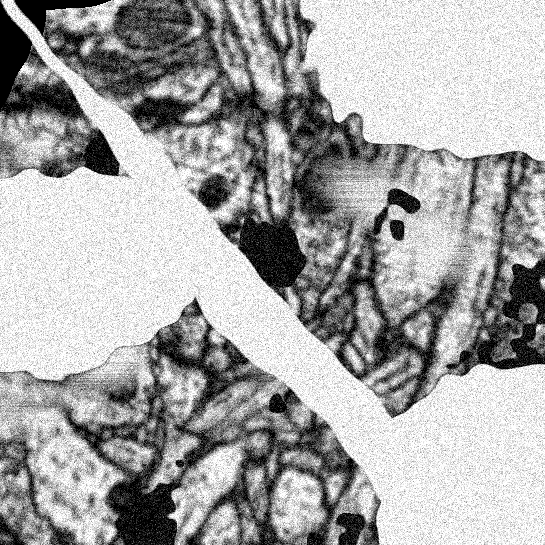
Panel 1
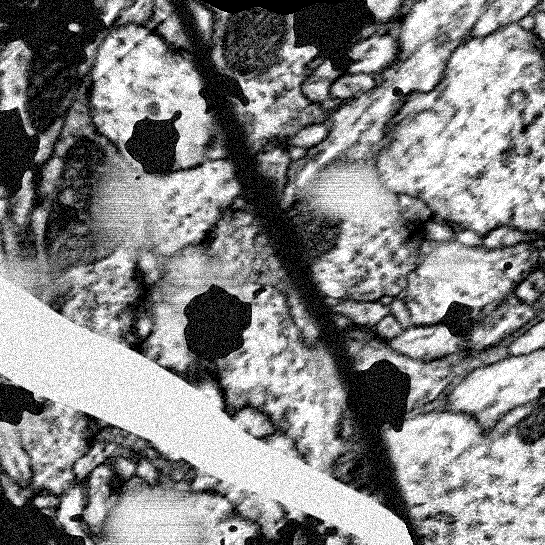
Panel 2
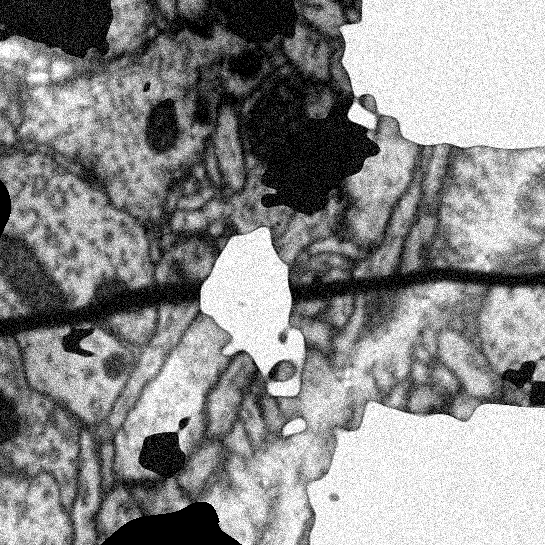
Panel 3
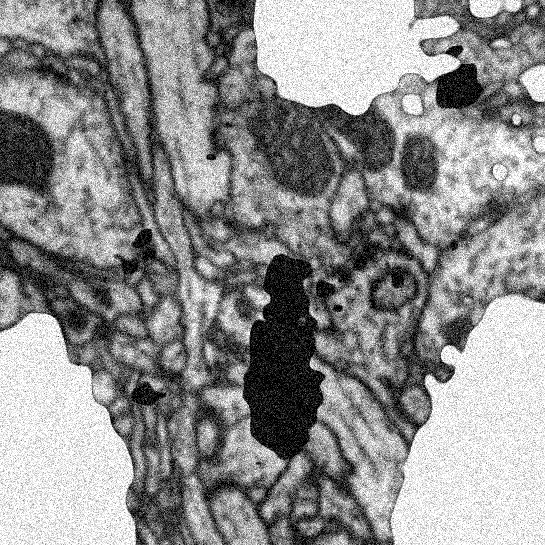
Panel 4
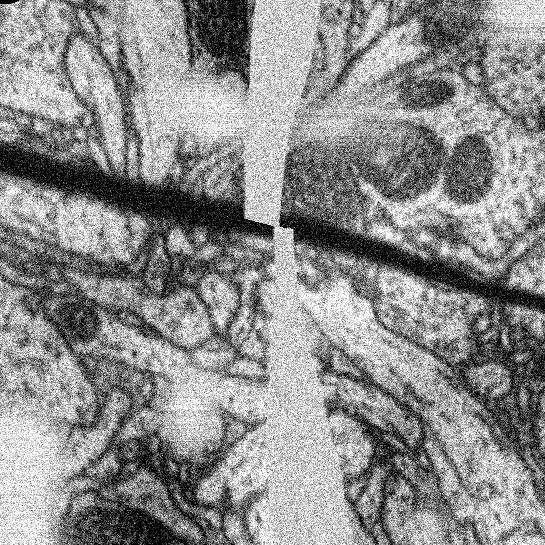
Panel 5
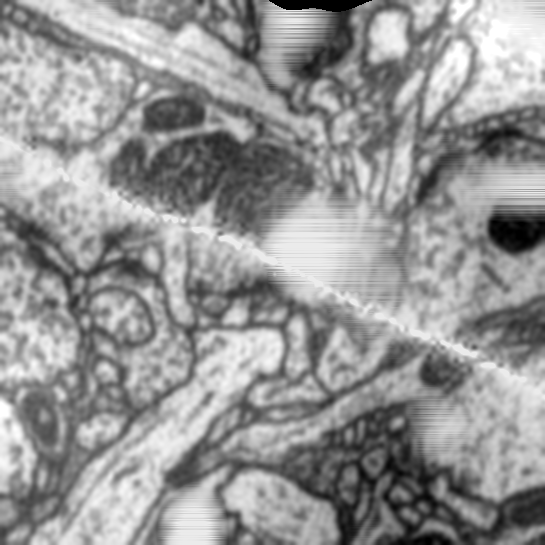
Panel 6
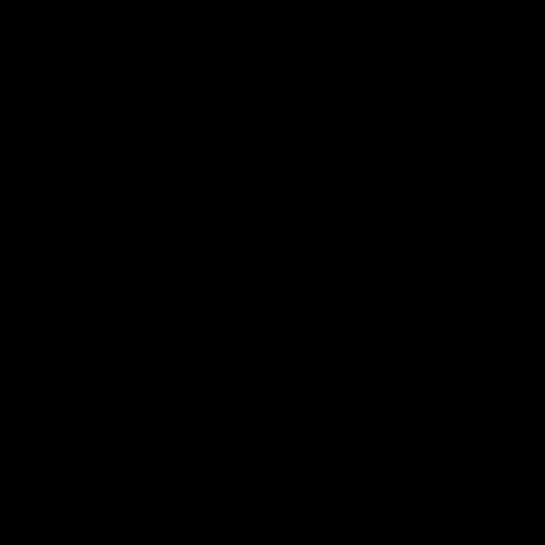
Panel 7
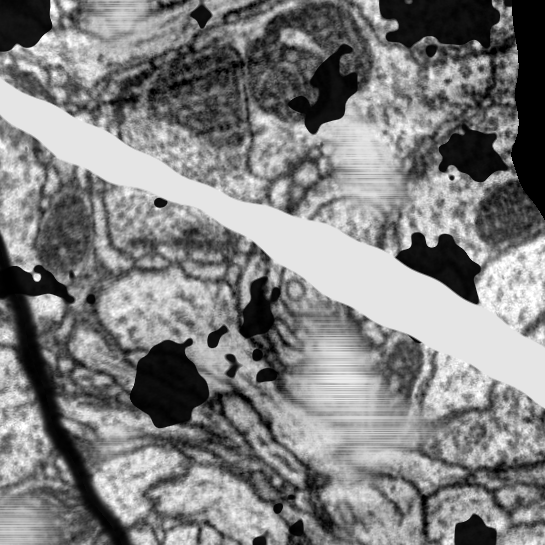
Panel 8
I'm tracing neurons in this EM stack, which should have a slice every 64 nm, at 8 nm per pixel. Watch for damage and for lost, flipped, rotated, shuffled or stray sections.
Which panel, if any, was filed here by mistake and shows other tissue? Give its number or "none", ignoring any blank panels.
2

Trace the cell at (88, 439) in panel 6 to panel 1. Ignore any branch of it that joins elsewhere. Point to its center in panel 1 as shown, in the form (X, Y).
(135, 459)

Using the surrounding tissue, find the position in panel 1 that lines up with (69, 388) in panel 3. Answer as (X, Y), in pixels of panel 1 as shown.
(73, 515)

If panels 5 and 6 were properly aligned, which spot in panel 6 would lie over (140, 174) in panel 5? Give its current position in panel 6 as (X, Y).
(392, 167)

